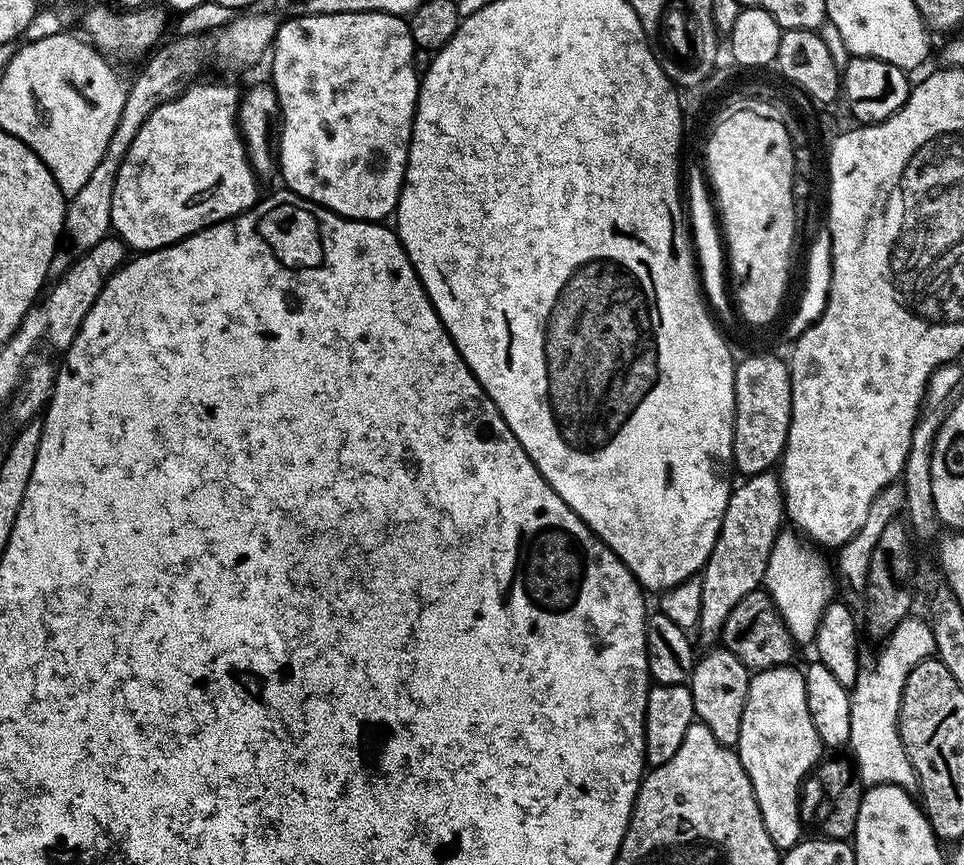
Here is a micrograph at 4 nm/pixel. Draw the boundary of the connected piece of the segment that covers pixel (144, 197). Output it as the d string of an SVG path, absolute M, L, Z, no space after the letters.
M200 83L189 84L179 96L158 105L150 118L142 122L116 175L110 206L111 231L129 249L136 248L132 250L137 253L153 252L167 244L177 244L179 240L185 240L203 228L247 212L249 208L256 207L261 195L261 185L248 160L248 151L244 149L240 126L236 122L241 89L236 89L232 84Z

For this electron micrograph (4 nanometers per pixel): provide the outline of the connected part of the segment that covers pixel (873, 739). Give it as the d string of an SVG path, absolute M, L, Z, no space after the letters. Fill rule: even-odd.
M916 614L909 615L883 644L884 649L877 654L872 668L865 667L850 690L852 709L848 744L852 748L851 759L856 774L865 785L893 784L912 794L917 791L918 785L914 766L900 741L900 707L902 690L906 686L906 678L910 678L910 670L935 653L931 623L927 619L919 620Z

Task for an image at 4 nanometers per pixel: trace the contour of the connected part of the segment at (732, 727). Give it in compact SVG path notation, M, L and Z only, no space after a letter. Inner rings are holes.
M713 647L705 656L701 655L692 668L690 687L694 698L696 720L708 727L718 742L729 746L739 745L742 734L742 710L746 710L746 694L750 670L729 648Z

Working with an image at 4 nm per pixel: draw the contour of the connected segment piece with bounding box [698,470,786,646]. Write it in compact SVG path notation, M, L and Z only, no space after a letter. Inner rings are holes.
M775 471L754 474L741 479L733 487L726 502L726 514L722 518L714 550L698 576L702 586L702 614L698 633L701 642L708 644L704 646L715 645L720 640L726 614L730 614L730 610L734 610L734 606L738 606L746 594L757 591L763 585L770 550L785 520L784 491Z

